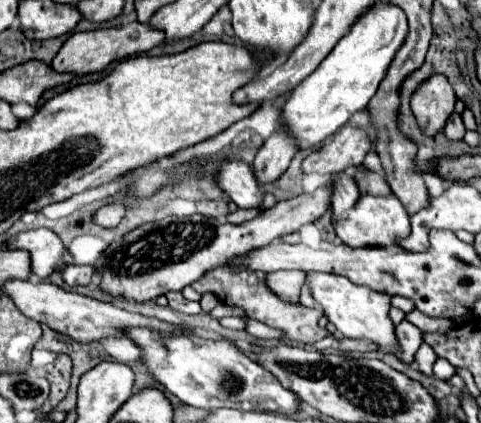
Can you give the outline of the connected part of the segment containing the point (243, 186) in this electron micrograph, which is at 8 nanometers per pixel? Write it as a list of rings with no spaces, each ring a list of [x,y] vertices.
[[[243,160],[223,162],[217,174],[217,180],[219,180],[219,186],[229,194],[229,198],[239,208],[263,210],[263,192],[247,162]]]

